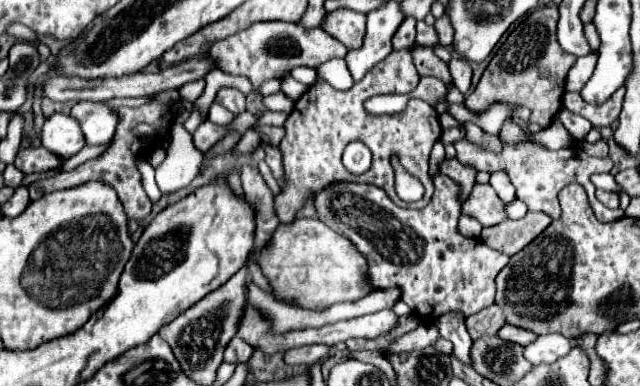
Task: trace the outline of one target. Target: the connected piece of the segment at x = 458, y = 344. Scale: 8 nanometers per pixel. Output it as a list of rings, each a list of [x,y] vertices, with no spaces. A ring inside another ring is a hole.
[[[446,313],[436,321],[436,327],[440,331],[440,335],[448,341],[452,341],[454,351],[452,355],[458,355],[458,359],[462,359],[462,363],[468,363],[472,367],[472,359],[470,359],[470,349],[472,349],[472,339],[466,331],[466,323],[464,323],[464,315],[462,313]]]

